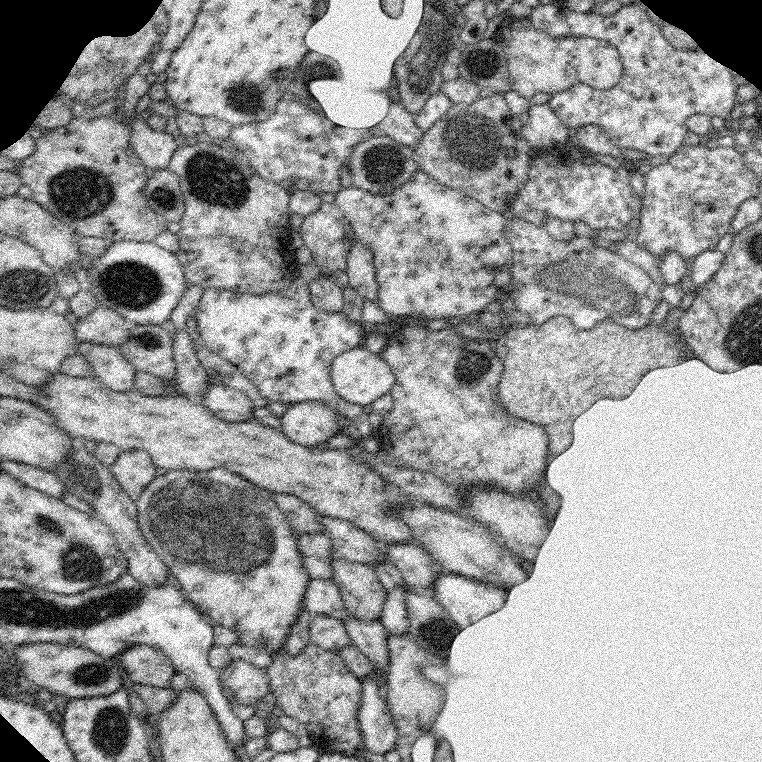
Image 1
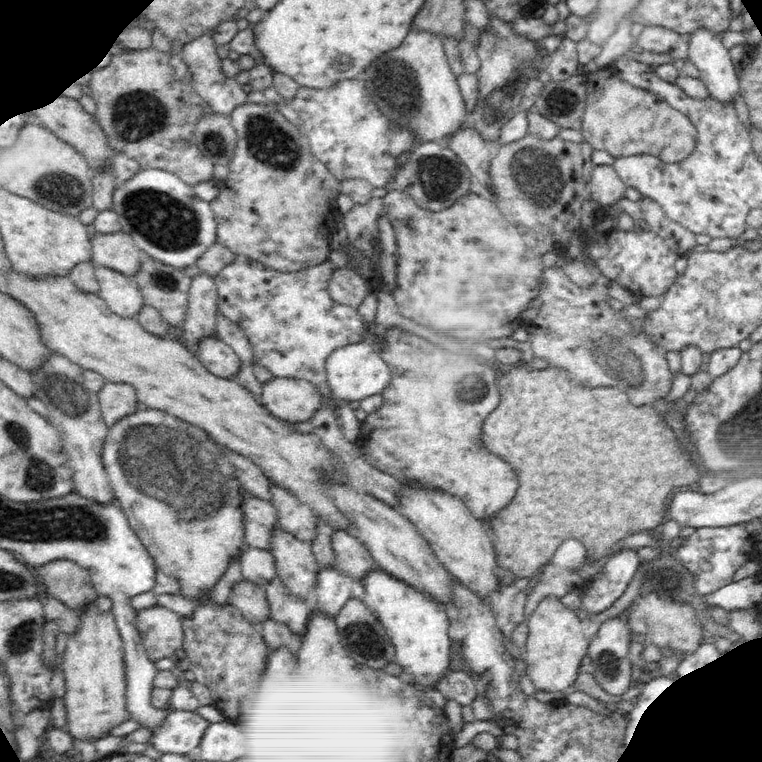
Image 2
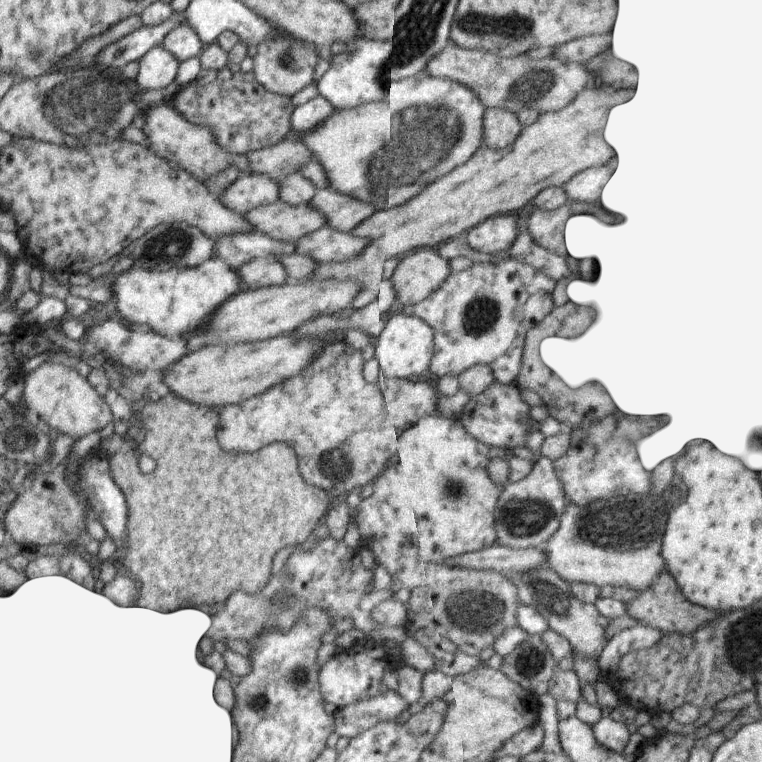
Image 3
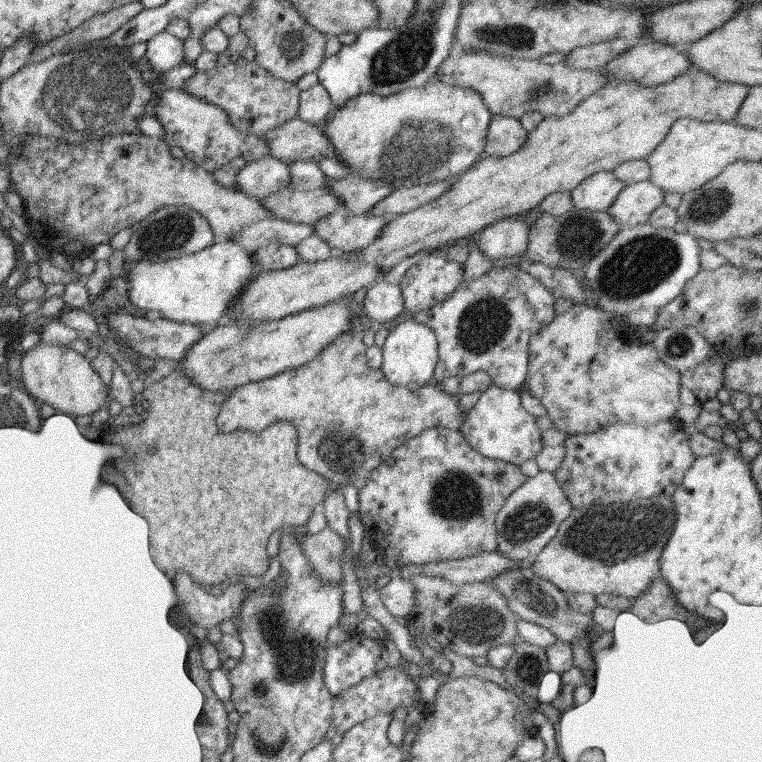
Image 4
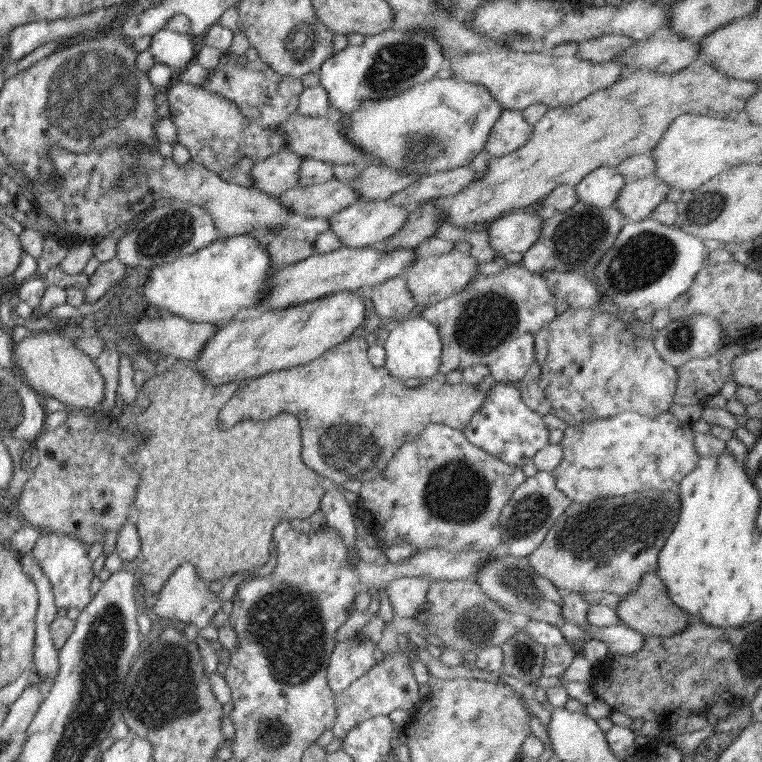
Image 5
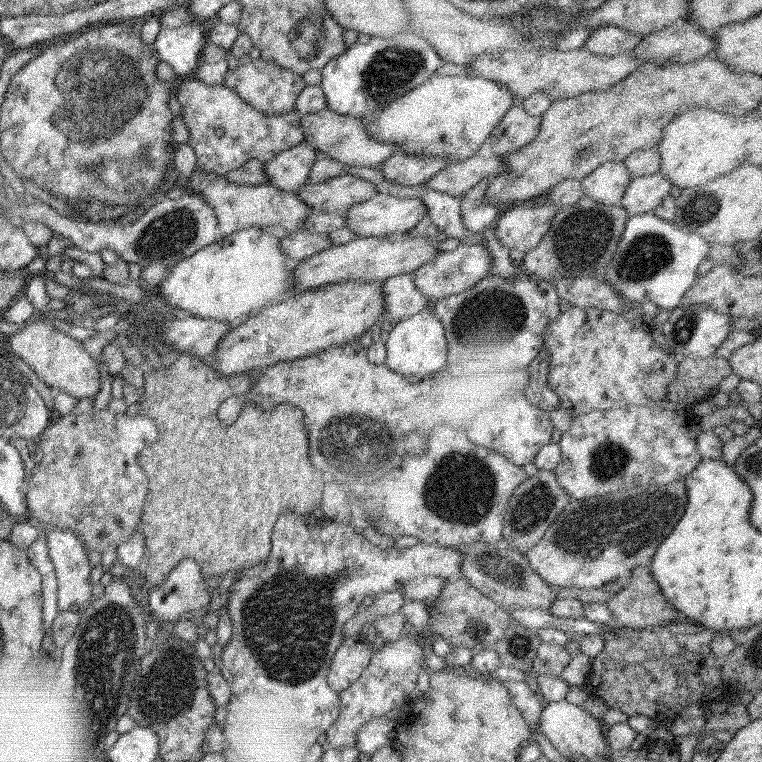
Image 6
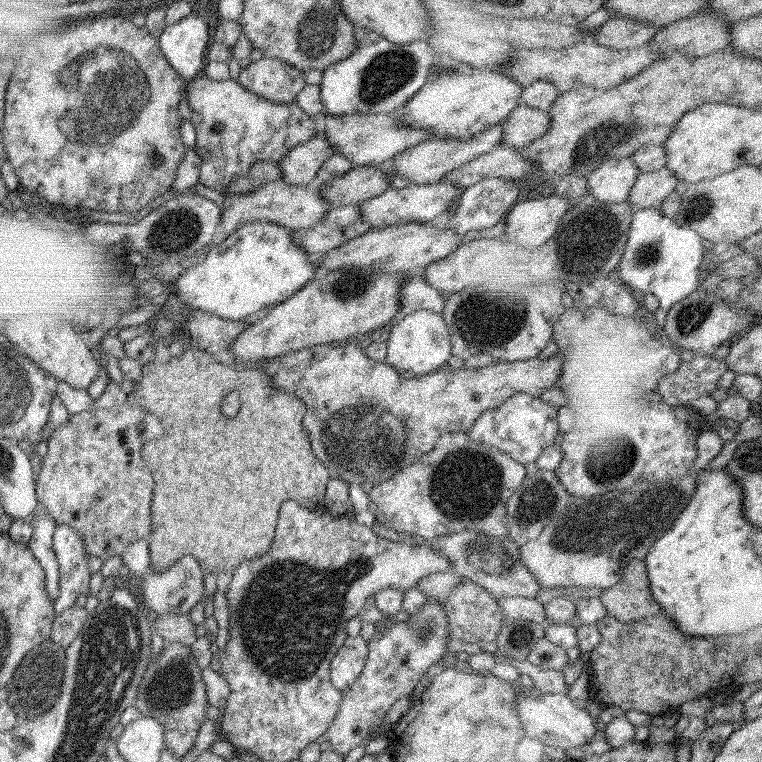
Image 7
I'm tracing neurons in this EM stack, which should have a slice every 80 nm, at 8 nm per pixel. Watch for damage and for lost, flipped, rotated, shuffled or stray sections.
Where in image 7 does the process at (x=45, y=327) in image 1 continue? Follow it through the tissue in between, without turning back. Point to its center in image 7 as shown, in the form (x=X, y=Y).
(x=716, y=139)

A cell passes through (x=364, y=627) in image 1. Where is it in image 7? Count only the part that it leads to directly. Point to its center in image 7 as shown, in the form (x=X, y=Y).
(x=300, y=167)

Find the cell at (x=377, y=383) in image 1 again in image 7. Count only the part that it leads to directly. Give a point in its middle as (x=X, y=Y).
(x=420, y=343)

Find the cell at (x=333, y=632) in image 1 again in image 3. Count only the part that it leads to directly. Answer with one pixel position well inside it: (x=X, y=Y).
(x=277, y=162)

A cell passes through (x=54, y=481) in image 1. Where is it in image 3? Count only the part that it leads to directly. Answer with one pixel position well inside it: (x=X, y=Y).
(x=579, y=51)

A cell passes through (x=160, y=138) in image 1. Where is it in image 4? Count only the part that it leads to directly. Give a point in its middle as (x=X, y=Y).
(x=757, y=375)

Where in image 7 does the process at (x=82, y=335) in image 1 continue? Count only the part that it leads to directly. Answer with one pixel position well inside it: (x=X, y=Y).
(x=650, y=189)

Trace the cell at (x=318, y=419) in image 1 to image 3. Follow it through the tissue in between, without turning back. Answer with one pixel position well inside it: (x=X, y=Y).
(x=420, y=273)

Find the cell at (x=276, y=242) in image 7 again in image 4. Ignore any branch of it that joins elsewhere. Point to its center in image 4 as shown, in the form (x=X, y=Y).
(x=198, y=289)

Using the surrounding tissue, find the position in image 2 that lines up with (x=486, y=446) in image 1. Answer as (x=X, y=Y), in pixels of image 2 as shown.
(x=465, y=472)

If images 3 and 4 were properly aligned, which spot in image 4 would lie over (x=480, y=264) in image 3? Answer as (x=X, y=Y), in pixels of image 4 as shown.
(x=481, y=276)

